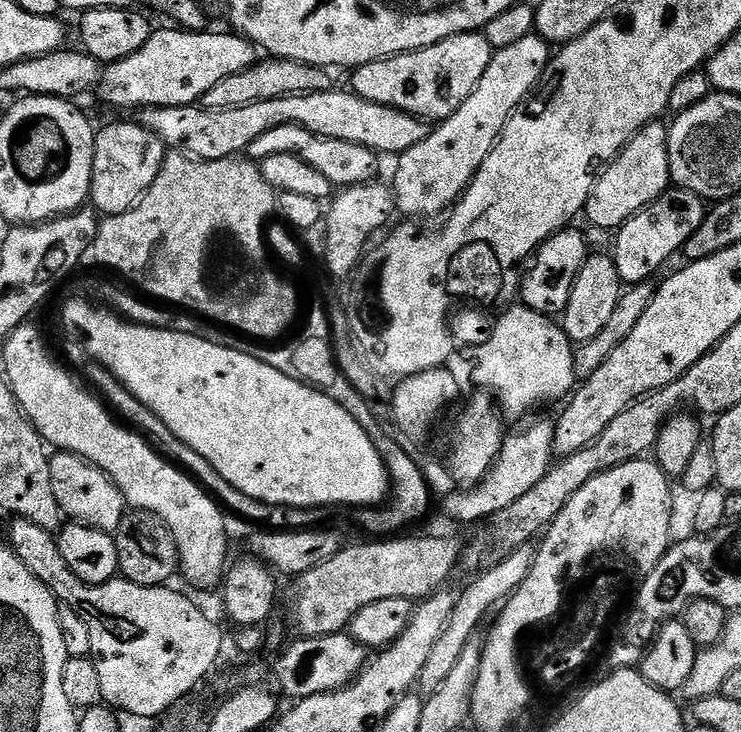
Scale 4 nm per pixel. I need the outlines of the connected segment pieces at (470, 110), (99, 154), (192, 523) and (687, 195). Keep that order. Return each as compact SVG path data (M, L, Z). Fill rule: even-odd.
M538 34L493 51L490 66L486 66L486 74L482 74L482 82L478 82L474 94L454 110L449 120L439 121L418 146L399 153L394 195L401 213L404 211L406 217L414 218L410 216L436 216L451 209L478 174L490 150L500 141L506 122L517 106L540 83L553 55L548 41Z
M138 122L101 127L96 133L94 146L91 207L104 216L120 216L133 208L148 191L154 178L158 178L165 155L166 149L158 134L143 128Z
M32 322L20 323L13 329L8 340L2 345L2 351L4 351L3 375L7 376L16 401L20 403L20 409L28 417L29 424L35 426L36 432L44 439L45 445L52 447L53 444L53 449L72 452L94 466L98 466L118 486L118 490L124 495L124 503L129 509L136 508L132 510L150 512L153 516L162 518L165 528L170 530L176 543L176 559L182 576L184 572L185 578L196 588L212 588L215 584L217 587L230 560L228 532L224 529L224 516L220 513L221 505L187 471L181 470L175 463L165 459L139 431L125 426L99 399L96 401L87 392L89 389L83 383L80 385L52 357L43 334L32 325Z
M669 187L664 195L653 204L635 212L615 233L616 245L610 249L614 266L624 286L635 286L651 281L651 276L683 249L684 243L702 226L706 215L704 197L694 194L688 188ZM705 207L705 208L704 208Z

